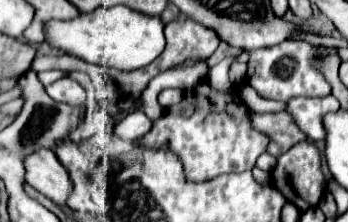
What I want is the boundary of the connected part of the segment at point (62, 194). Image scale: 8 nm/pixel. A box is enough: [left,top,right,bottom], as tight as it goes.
[24,150,72,206]

